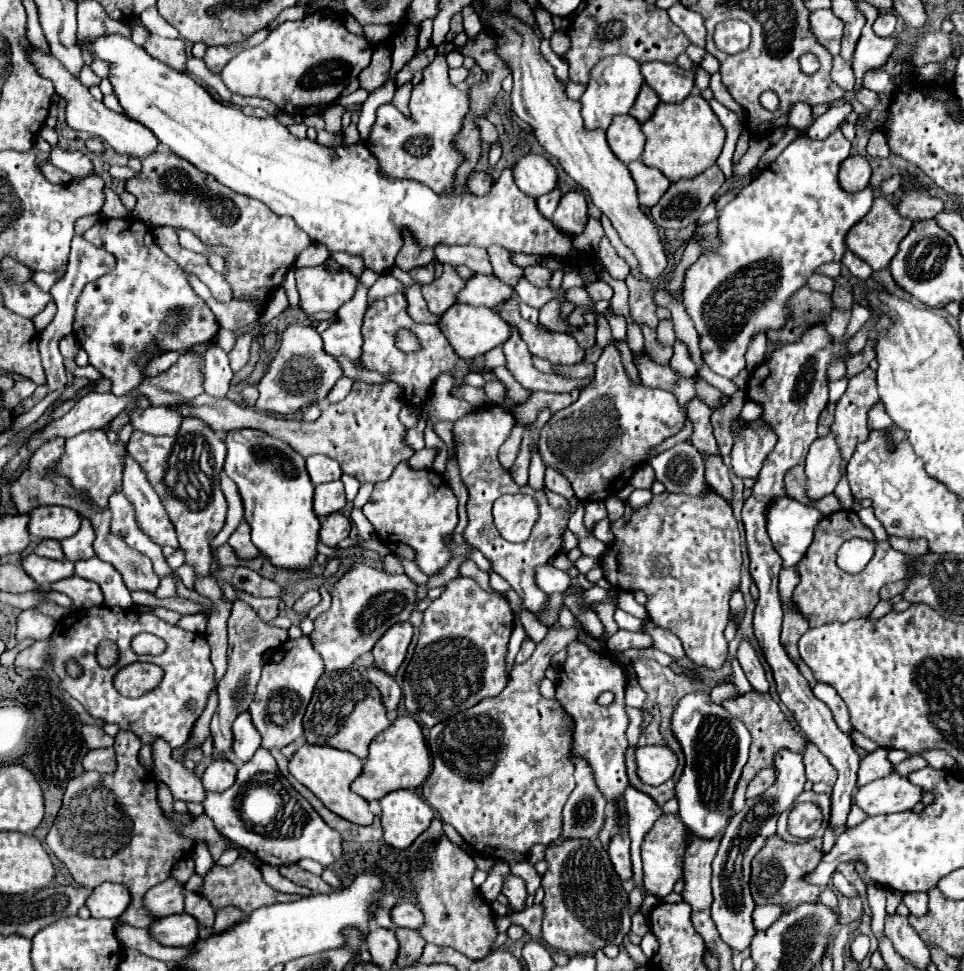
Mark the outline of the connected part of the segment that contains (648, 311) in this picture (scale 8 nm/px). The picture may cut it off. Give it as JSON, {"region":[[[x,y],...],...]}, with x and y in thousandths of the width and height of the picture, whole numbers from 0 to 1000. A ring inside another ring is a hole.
{"region":[[[654,283],[649,287],[649,294],[651,294],[651,300],[654,300],[654,306],[651,306],[651,318],[654,318],[654,326],[656,331],[666,339],[666,337],[672,337],[674,329],[680,326],[680,314],[676,310],[676,300],[678,300],[678,294],[674,289],[666,289],[658,283]]]}

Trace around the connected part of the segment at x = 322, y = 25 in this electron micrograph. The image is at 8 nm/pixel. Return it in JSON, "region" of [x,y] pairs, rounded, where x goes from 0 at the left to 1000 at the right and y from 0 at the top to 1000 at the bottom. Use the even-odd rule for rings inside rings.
{"region":[[[326,11],[313,22],[295,22],[284,30],[276,42],[261,50],[249,53],[228,79],[232,88],[247,98],[263,98],[280,102],[290,114],[301,118],[328,118],[349,104],[355,92],[382,69],[386,46],[376,38],[363,34],[355,20],[342,11]]]}

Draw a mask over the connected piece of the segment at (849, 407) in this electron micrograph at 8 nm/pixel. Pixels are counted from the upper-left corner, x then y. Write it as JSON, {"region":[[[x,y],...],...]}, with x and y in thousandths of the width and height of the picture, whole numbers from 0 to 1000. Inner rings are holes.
{"region":[[[894,382],[880,390],[880,401],[867,415],[863,436],[863,446],[876,475],[882,475],[888,458],[900,452],[900,421],[911,415],[913,407],[909,405],[907,382]]]}

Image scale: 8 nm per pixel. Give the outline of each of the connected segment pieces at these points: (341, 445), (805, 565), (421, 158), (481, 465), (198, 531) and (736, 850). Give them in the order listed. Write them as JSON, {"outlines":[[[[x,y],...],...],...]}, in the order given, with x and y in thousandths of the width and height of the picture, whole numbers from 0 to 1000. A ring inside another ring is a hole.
{"outlines":[[[[369,392],[361,409],[355,411],[353,415],[340,417],[326,436],[317,436],[313,432],[286,432],[261,419],[249,419],[239,411],[216,409],[214,405],[203,409],[197,417],[187,417],[183,421],[187,421],[191,429],[193,427],[207,429],[224,444],[241,444],[253,440],[270,442],[282,450],[297,454],[303,462],[307,462],[315,471],[332,467],[342,473],[349,473],[355,485],[359,489],[369,491],[373,499],[378,497],[390,499],[400,495],[415,475],[423,475],[432,467],[427,460],[419,456],[423,442],[413,432],[417,417],[419,417],[417,401],[413,396],[409,394],[380,396]]],[[[876,524],[871,528],[865,528],[861,532],[855,532],[851,541],[846,541],[846,551],[842,561],[838,563],[838,570],[832,574],[828,580],[828,590],[830,590],[830,600],[824,607],[824,621],[828,627],[838,633],[838,642],[841,648],[846,648],[851,644],[859,644],[863,640],[884,640],[892,635],[900,635],[907,623],[914,617],[912,614],[913,605],[925,598],[936,598],[942,594],[942,584],[940,584],[940,570],[929,567],[923,563],[921,557],[909,557],[905,547],[890,535],[890,530],[882,524]],[[884,553],[900,555],[909,559],[909,570],[902,576],[902,582],[898,582],[892,590],[882,592],[876,590],[867,582],[867,567],[869,563]]],[[[454,57],[442,71],[442,77],[452,77],[452,71],[456,69],[456,79],[450,81],[442,79],[438,85],[438,98],[442,100],[442,112],[429,112],[425,120],[419,120],[409,108],[400,106],[390,114],[390,127],[386,131],[386,141],[382,141],[380,151],[384,158],[392,164],[394,174],[405,184],[432,184],[440,191],[444,191],[448,197],[456,199],[461,195],[467,195],[473,184],[473,174],[481,168],[477,153],[473,153],[473,139],[479,133],[479,125],[485,118],[485,100],[467,88],[465,83],[465,67],[463,59]]],[[[512,415],[502,417],[498,421],[490,421],[481,429],[471,434],[469,448],[471,448],[471,456],[473,456],[477,491],[483,499],[483,504],[485,504],[485,520],[483,520],[485,543],[479,549],[479,553],[485,561],[490,561],[490,563],[494,563],[496,567],[502,570],[502,574],[510,580],[510,586],[521,596],[525,596],[529,600],[529,605],[539,613],[541,623],[556,633],[556,631],[560,631],[560,627],[564,627],[564,623],[568,623],[568,613],[564,613],[562,607],[556,607],[554,590],[556,590],[556,584],[566,582],[568,576],[575,574],[581,567],[583,549],[587,547],[589,535],[585,532],[585,528],[581,528],[579,524],[573,524],[568,520],[564,508],[558,508],[548,499],[537,502],[531,495],[529,487],[517,477],[517,471],[515,471],[517,462],[527,452],[533,438],[535,438],[533,427],[525,421],[521,421],[519,417],[512,417]],[[523,508],[548,508],[558,518],[560,532],[558,532],[556,541],[552,543],[552,549],[550,549],[548,557],[544,557],[544,559],[527,559],[525,555],[519,553],[517,545],[512,543],[510,518]]],[[[191,432],[180,450],[158,450],[139,444],[131,462],[149,483],[166,516],[170,516],[170,524],[174,526],[187,565],[193,574],[191,580],[201,586],[201,596],[216,594],[220,582],[218,559],[230,547],[237,526],[234,514],[228,506],[228,485],[234,471],[234,458],[228,454],[226,446],[207,432]],[[212,477],[218,485],[210,483]]],[[[809,771],[809,775],[805,775],[803,794],[805,794],[805,804],[801,806],[801,811],[797,815],[793,815],[788,821],[774,825],[772,833],[759,841],[759,846],[747,866],[743,885],[739,889],[739,920],[741,920],[739,946],[743,951],[743,957],[749,965],[749,969],[763,979],[776,977],[780,965],[784,963],[784,955],[780,951],[782,928],[780,928],[780,922],[776,916],[780,883],[790,874],[795,862],[805,858],[807,839],[824,829],[826,821],[834,815],[834,806],[836,806],[832,778],[822,775],[820,771]]]]}

